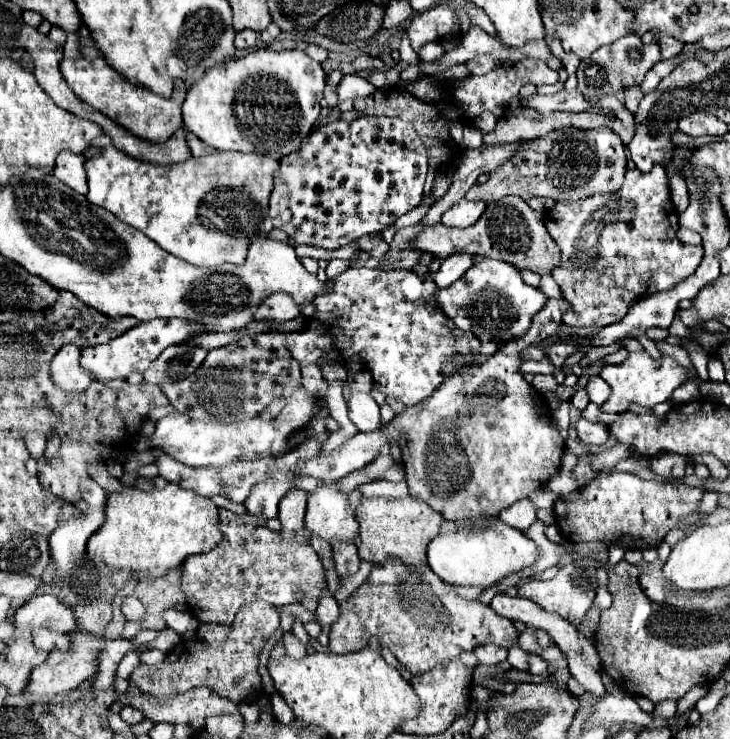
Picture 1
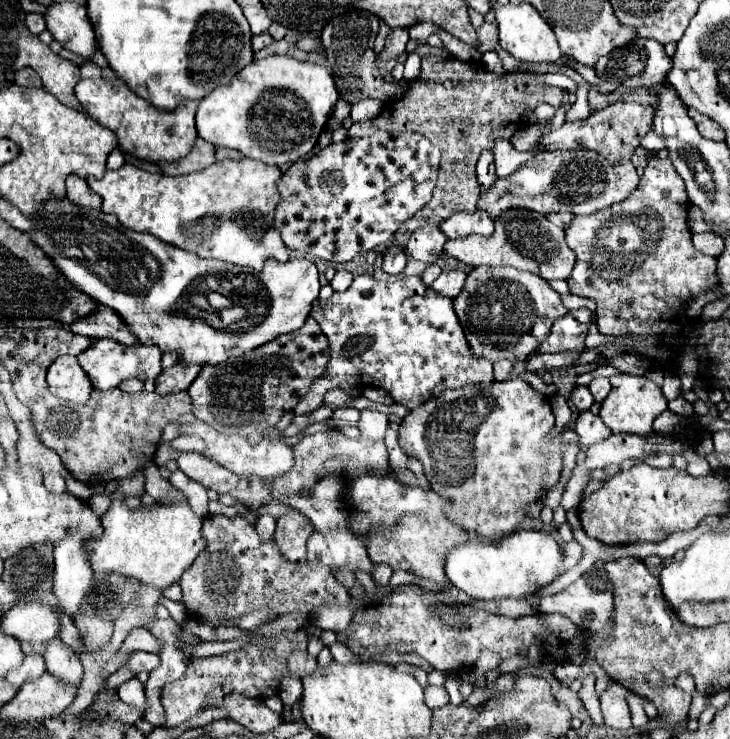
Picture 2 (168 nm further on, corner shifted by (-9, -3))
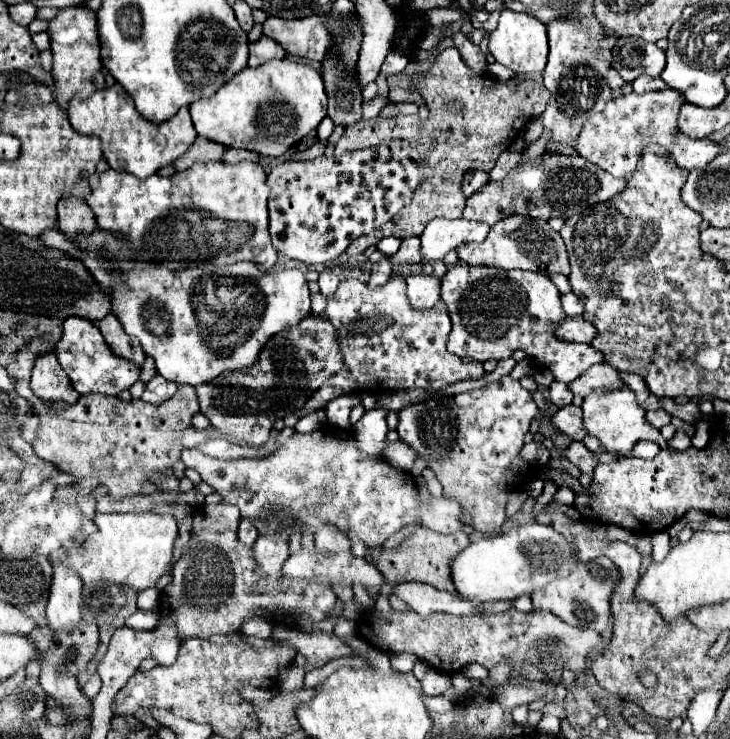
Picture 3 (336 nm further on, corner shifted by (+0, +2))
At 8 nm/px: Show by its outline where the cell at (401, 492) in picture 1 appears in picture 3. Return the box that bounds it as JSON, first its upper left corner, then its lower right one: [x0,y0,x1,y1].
[181,429,419,547]

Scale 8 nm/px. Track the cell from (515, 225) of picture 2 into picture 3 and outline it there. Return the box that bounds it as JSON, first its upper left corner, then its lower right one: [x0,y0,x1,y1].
[457,215,569,275]

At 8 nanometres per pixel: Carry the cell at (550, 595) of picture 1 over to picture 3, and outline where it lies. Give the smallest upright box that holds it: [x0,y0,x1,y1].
[531,557,619,633]

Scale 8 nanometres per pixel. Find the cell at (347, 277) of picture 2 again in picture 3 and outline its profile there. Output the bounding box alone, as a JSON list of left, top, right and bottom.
[319,271,339,297]

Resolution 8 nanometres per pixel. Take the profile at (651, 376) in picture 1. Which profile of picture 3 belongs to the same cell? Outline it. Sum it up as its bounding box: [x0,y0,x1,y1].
[581,385,669,457]

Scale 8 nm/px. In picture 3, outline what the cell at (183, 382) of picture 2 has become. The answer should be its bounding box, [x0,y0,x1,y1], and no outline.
[143,375,177,405]

